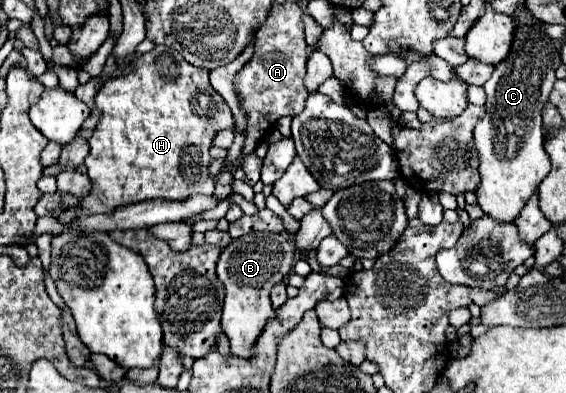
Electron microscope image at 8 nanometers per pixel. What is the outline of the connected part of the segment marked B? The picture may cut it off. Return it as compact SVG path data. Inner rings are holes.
M252 232L248 236L240 236L232 240L232 244L220 254L218 278L226 288L222 332L228 336L234 356L252 358L256 338L262 334L266 322L276 318L276 310L270 302L270 290L290 274L294 258L296 248L288 236L274 232Z

